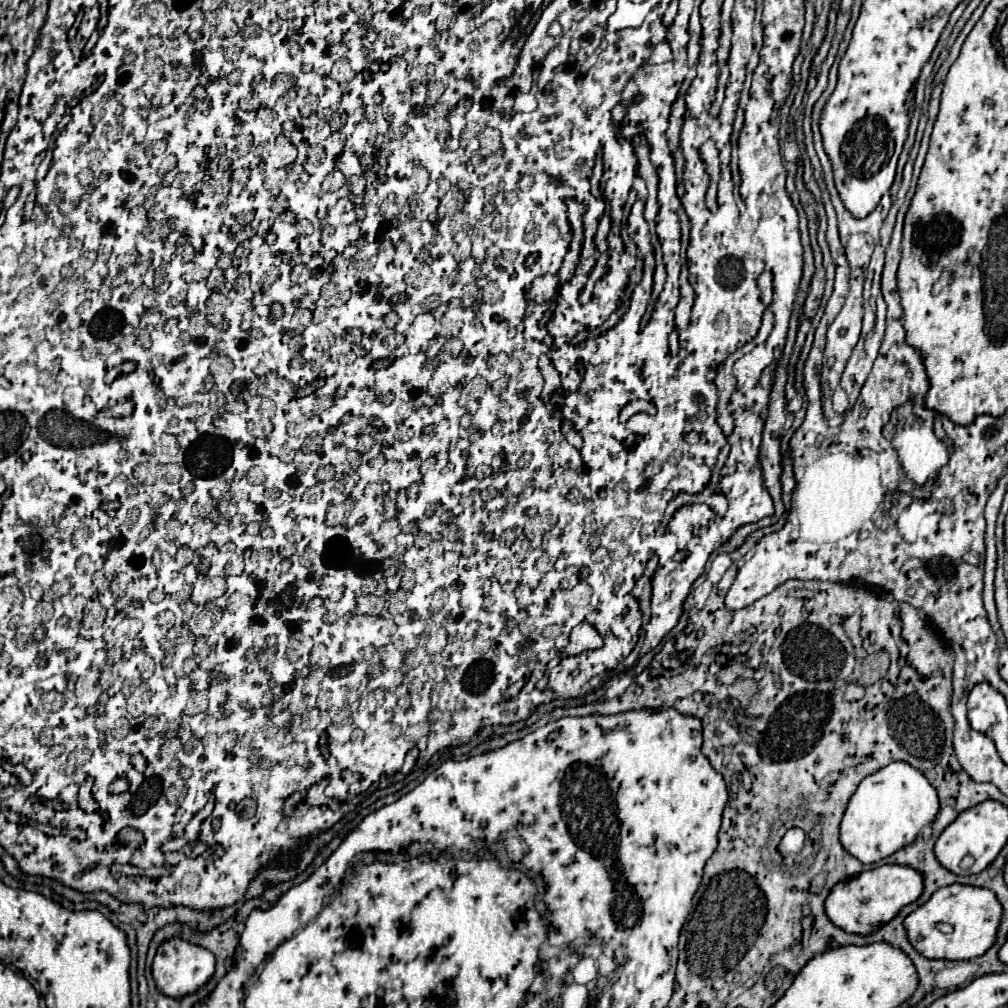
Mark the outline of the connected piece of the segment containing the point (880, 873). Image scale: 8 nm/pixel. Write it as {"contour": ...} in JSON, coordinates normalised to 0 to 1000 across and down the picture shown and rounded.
{"contour":[[[878,857],[854,865],[854,869],[848,869],[840,875],[828,877],[826,885],[818,895],[818,905],[822,913],[834,923],[860,929],[866,927],[876,917],[880,917],[882,913],[886,913],[896,899],[908,895],[914,887],[916,887],[916,869],[910,863],[890,857]]]}

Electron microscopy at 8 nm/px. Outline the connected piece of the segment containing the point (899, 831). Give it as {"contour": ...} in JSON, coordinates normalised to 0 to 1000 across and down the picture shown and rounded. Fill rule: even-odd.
{"contour":[[[886,756],[852,778],[834,815],[834,835],[850,853],[866,857],[906,837],[914,823],[928,813],[930,806],[930,786],[918,770],[898,756]]]}

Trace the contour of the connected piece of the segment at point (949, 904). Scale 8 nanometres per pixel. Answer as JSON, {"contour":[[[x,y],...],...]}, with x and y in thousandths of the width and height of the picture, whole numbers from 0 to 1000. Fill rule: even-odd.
{"contour":[[[943,877],[939,881],[932,881],[922,895],[912,899],[908,905],[904,905],[898,911],[898,923],[902,927],[902,935],[910,944],[914,944],[918,950],[924,952],[963,952],[969,948],[975,948],[989,933],[989,921],[993,917],[993,897],[987,891],[987,887],[979,881],[969,879],[955,879],[955,877]]]}

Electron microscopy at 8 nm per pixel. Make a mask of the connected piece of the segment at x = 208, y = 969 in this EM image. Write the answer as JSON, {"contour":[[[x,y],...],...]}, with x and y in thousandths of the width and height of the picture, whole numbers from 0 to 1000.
{"contour":[[[172,931],[168,935],[164,935],[158,942],[156,948],[152,952],[152,970],[156,974],[156,980],[160,986],[168,988],[168,990],[182,990],[186,986],[195,984],[197,980],[201,980],[207,970],[213,966],[213,952],[211,946],[199,938],[182,935],[180,931]]]}

